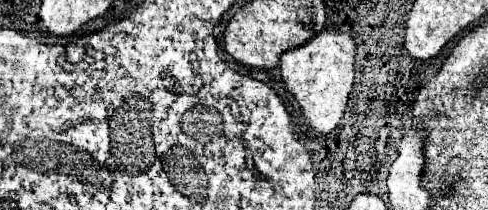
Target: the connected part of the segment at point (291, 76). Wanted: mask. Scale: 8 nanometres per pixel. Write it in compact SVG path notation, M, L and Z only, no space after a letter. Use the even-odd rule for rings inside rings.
M324 29L306 45L290 49L280 57L282 79L288 91L296 97L306 117L306 125L324 127L332 117L336 119L338 115L344 115L348 95L354 85L354 55L356 43L348 33Z

